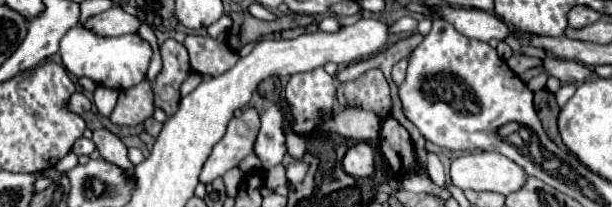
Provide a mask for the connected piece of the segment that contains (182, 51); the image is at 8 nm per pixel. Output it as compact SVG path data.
M167 39L159 47L159 53L163 59L163 69L153 83L155 107L163 109L167 117L171 117L179 105L179 87L189 77L189 57L187 49L175 39Z

